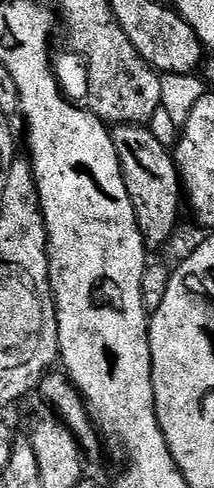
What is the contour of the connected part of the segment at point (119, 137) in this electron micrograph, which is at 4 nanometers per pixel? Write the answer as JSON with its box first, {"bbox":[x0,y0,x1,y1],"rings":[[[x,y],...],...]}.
{"bbox":[111,125,184,250],"rings":[[[117,125],[111,136],[117,148],[118,157],[121,158],[125,185],[128,188],[129,200],[133,204],[142,240],[145,241],[147,249],[154,250],[154,248],[162,247],[178,228],[178,211],[184,208],[184,189],[173,153],[150,130],[152,129],[145,125]]]}

